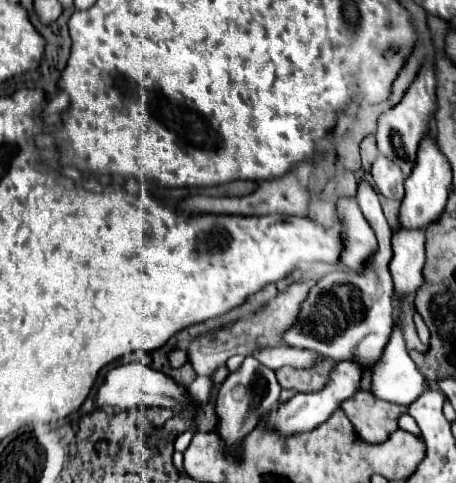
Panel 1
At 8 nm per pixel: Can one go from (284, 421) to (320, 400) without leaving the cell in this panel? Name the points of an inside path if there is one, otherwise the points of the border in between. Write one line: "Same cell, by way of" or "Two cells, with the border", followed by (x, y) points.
Same cell, by way of (285, 426)

